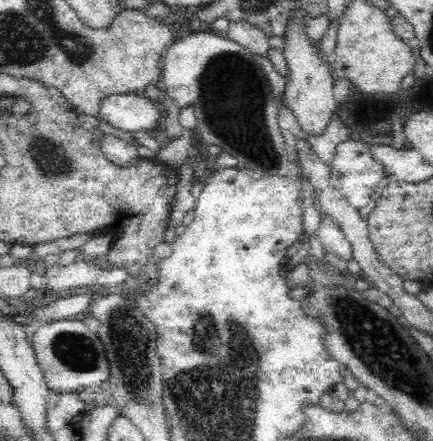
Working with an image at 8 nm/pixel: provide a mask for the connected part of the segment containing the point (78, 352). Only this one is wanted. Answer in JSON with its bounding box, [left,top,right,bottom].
[32,317,110,394]

